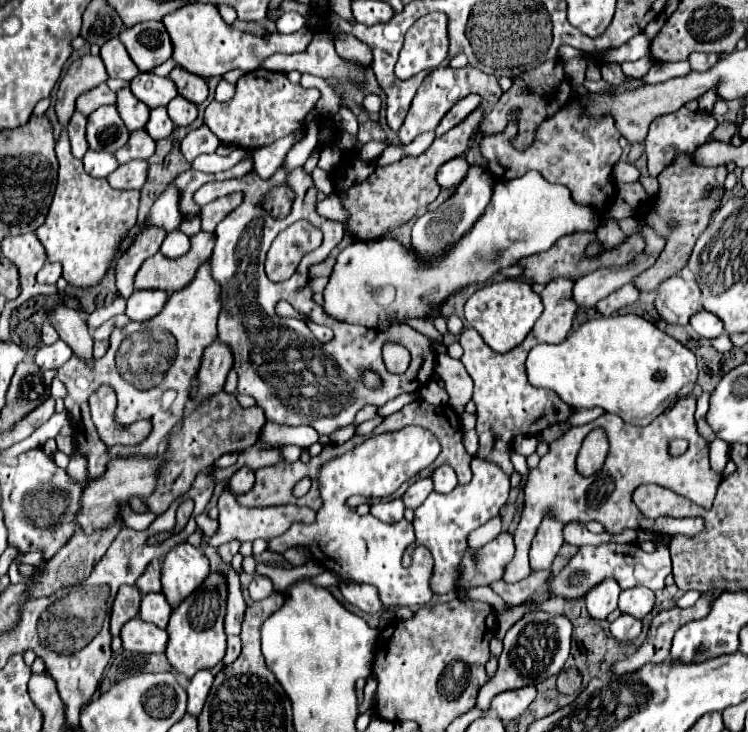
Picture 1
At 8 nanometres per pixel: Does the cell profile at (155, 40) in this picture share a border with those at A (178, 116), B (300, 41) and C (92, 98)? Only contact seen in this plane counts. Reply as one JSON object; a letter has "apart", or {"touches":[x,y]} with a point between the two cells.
{"A":"apart","B":{"touches":[169,38]},"C":"apart"}

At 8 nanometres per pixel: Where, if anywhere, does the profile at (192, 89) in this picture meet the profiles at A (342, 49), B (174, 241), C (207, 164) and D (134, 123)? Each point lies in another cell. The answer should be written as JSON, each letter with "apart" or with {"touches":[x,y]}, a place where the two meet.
{"A":"apart","B":"apart","C":"apart","D":"apart"}

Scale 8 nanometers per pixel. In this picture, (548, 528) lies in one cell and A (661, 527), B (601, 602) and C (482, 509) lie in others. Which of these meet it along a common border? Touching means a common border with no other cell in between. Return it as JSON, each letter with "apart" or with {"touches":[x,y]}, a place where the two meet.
{"A":{"touches":[536,532]},"B":"apart","C":"apart"}

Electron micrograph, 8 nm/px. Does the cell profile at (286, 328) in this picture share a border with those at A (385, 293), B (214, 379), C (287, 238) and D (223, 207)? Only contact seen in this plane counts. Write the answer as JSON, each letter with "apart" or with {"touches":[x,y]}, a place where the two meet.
{"A":{"touches":[346,322]},"B":{"touches":[229,348]},"C":{"touches":[301,259]},"D":{"touches":[232,210]}}

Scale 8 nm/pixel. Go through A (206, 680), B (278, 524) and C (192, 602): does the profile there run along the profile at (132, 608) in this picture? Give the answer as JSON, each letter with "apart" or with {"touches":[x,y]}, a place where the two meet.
{"A":"apart","B":"apart","C":"apart"}

